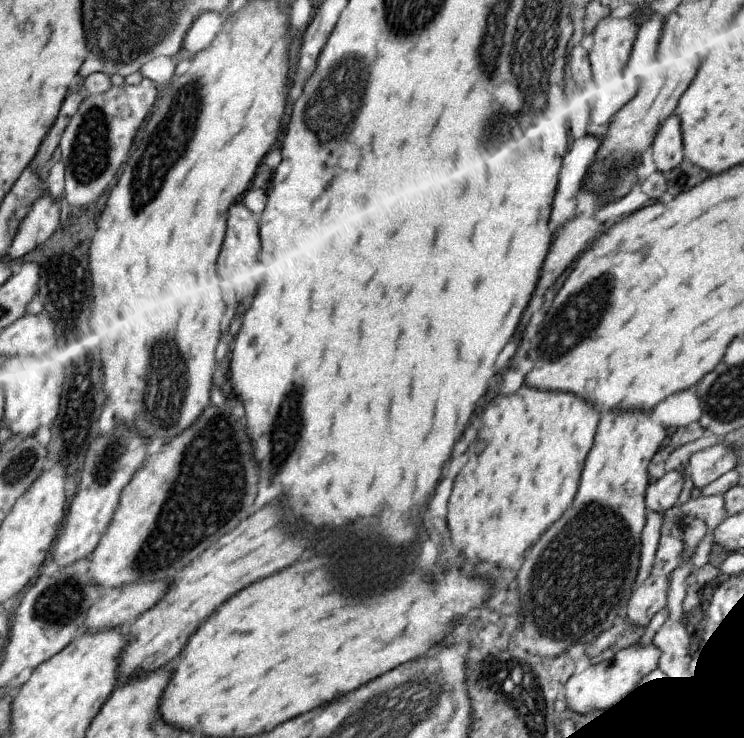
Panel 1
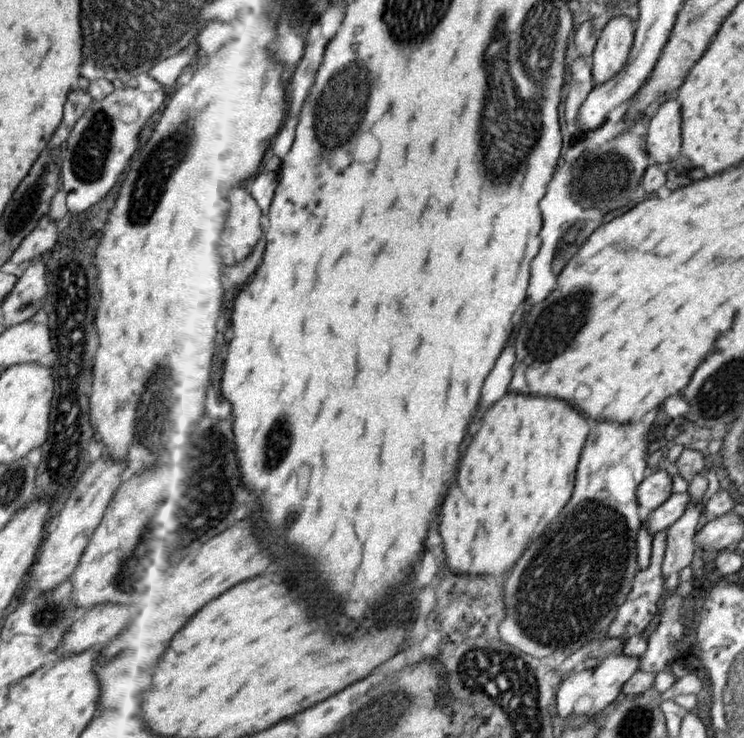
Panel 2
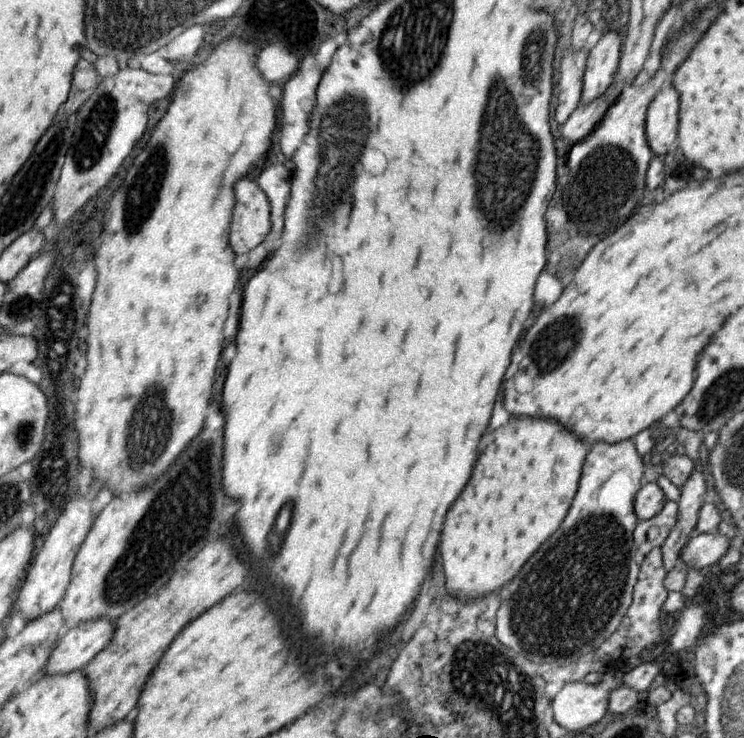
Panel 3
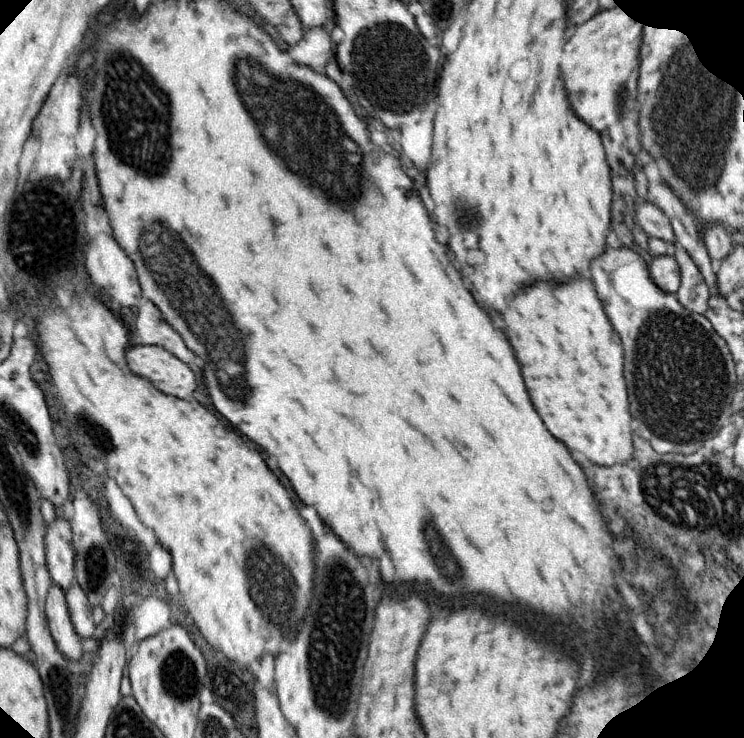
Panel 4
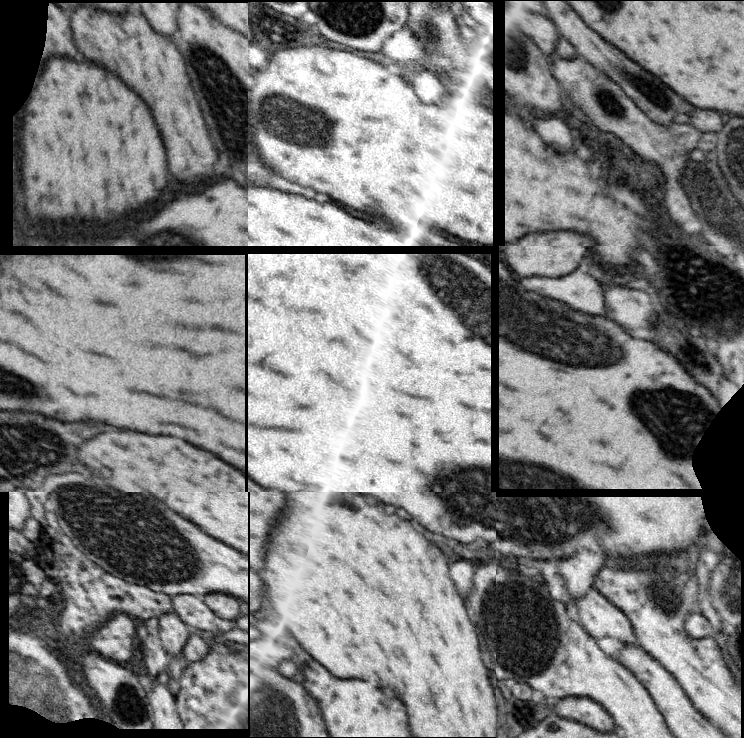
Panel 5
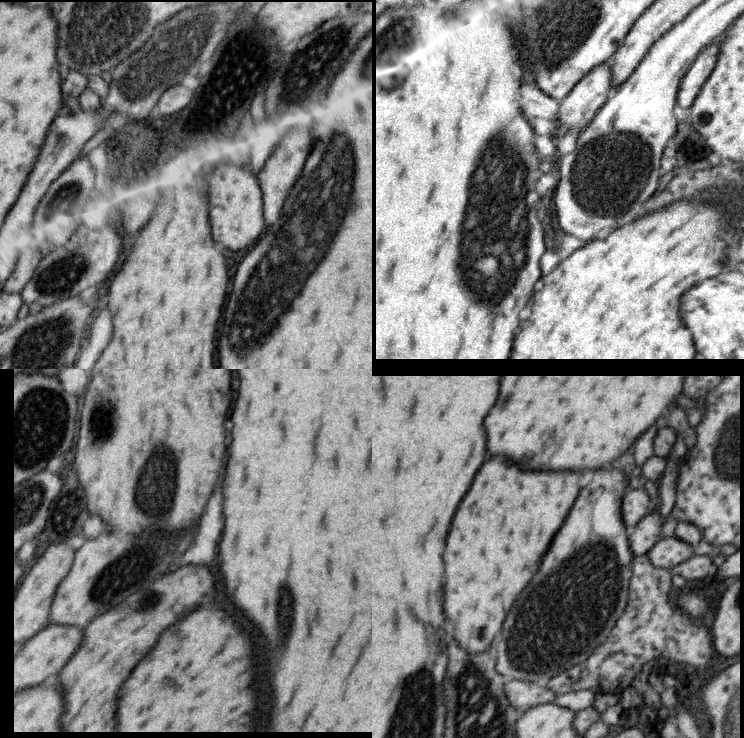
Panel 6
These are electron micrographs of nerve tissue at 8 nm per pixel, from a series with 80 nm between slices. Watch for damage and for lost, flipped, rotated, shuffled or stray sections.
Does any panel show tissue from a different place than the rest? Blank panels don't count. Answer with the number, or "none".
none

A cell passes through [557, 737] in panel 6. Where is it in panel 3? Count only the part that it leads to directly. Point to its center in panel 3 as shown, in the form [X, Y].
[580, 705]

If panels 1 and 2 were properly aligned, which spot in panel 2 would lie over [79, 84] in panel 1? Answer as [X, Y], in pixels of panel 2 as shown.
[84, 87]

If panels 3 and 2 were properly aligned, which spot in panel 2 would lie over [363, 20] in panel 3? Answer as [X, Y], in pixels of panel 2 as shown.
[362, 0]

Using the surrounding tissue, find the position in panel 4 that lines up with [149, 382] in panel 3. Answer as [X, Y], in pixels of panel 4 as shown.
[230, 525]

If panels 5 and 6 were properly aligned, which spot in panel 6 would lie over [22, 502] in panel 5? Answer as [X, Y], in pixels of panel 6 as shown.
[553, 705]

